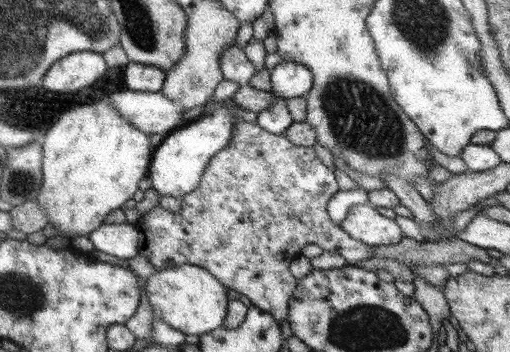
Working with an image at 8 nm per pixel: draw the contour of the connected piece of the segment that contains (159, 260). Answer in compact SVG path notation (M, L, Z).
M236 121L234 131L232 131L232 139L221 149L214 158L208 163L206 170L203 172L199 186L192 193L187 193L186 196L181 196L182 207L181 210L174 214L167 209L157 205L152 210L149 210L141 217L141 220L136 223L138 232L140 232L139 239L139 253L144 254L147 260L157 269L168 269L169 267L176 267L177 265L197 265L206 271L209 271L222 285L227 289L234 289L242 295L246 295L254 306L260 308L262 311L268 312L275 319L276 323L284 323L288 317L289 301L294 293L296 284L299 279L292 277L292 272L289 270L290 262L293 259L301 256L301 249L304 245L319 245L323 250L334 252L346 259L350 265L357 265L362 259L368 259L373 256L371 246L361 241L354 240L348 236L338 224L331 221L327 210L327 203L329 199L339 190L338 182L332 169L328 169L320 159L316 156L314 146L304 147L301 145L294 145L288 140L285 135L274 135L264 131L255 123L248 123L248 121Z

